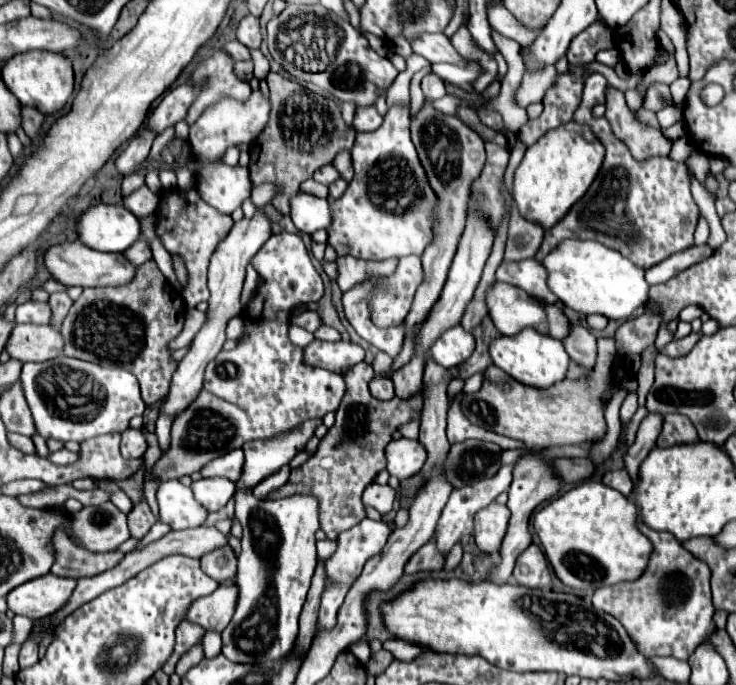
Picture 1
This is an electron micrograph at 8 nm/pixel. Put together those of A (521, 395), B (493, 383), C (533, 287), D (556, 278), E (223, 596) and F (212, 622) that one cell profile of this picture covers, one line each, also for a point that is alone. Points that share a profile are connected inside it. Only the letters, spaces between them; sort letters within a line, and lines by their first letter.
A B
C
D
E F

